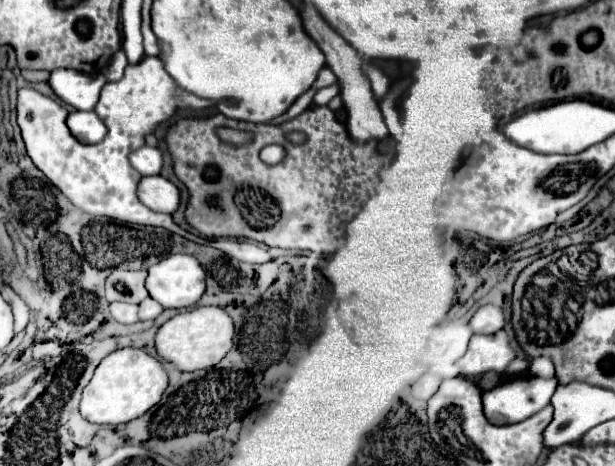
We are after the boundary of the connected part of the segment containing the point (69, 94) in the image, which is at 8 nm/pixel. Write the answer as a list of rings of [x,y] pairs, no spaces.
[[[54,70],[50,76],[50,86],[58,98],[76,110],[94,110],[102,86],[108,82],[104,74],[84,74],[78,70]]]

